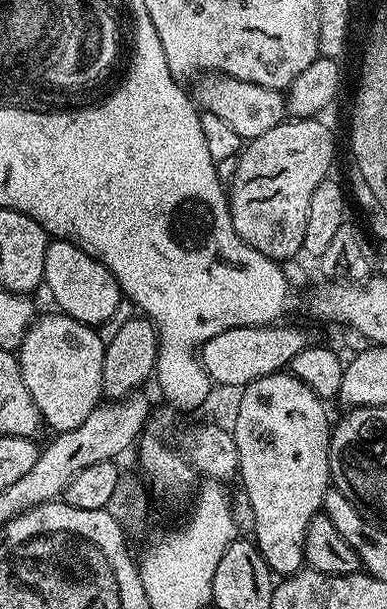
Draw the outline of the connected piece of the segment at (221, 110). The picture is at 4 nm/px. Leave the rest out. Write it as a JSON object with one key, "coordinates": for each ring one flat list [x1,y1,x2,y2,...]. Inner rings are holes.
{"coordinates":[[221,75,199,76,196,84,198,86,192,89,192,97,199,110,224,119,243,139,259,137,264,135,264,131,272,131,272,127,276,127,287,116,286,98,277,89]]}

